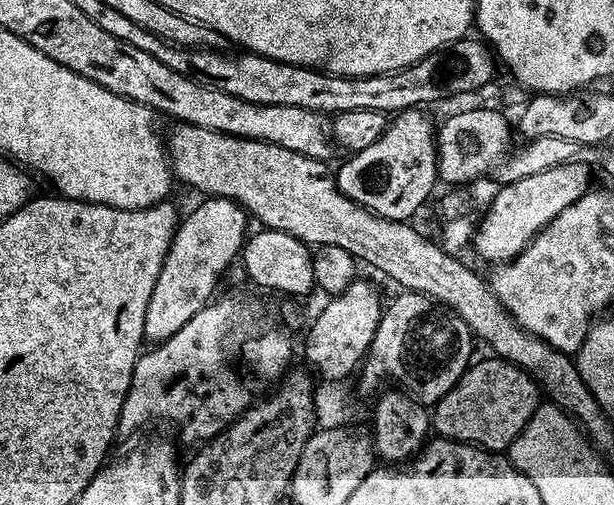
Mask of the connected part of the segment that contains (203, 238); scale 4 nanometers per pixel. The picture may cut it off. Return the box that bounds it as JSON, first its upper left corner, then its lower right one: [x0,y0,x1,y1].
[144,197,248,344]

